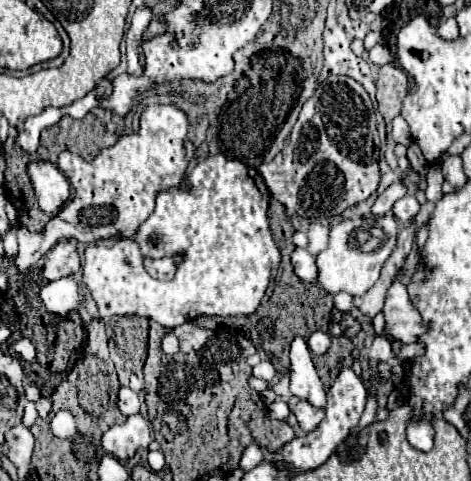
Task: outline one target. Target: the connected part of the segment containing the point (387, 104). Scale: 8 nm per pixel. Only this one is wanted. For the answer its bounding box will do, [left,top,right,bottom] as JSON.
[377,64,409,170]

